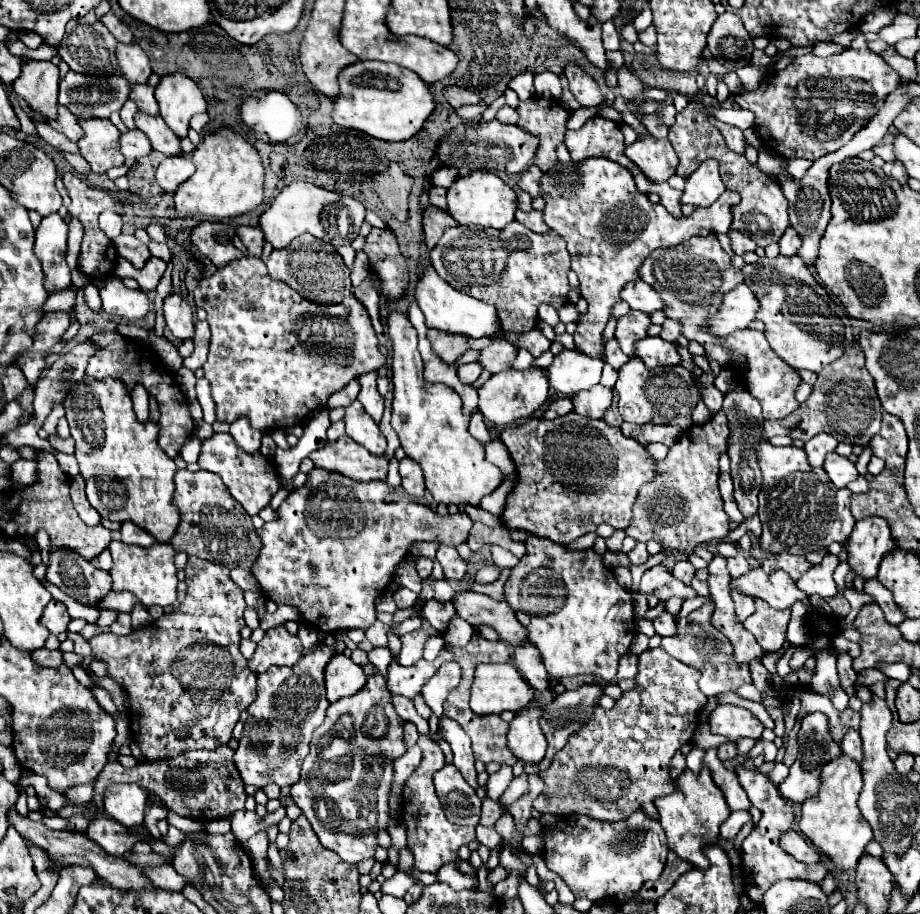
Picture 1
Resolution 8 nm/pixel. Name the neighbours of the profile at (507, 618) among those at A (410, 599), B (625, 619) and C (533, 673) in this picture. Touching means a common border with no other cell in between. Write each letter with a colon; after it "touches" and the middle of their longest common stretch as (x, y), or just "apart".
A: apart
B: touches (521, 625)
C: touches (519, 644)

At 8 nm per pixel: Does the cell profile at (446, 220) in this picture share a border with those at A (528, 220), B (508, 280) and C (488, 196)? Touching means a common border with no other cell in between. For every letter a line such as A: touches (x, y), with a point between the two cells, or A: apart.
A: apart
B: touches (441, 236)
C: touches (451, 216)

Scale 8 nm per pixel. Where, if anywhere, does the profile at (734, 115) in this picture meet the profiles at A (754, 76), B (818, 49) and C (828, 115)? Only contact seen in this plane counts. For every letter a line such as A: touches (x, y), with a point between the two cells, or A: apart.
A: apart
B: apart
C: touches (750, 111)

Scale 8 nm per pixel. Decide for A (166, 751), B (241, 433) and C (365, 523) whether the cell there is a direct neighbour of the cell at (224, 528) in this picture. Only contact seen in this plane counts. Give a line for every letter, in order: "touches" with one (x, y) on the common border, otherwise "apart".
A: touches (211, 561)
B: apart
C: touches (259, 550)

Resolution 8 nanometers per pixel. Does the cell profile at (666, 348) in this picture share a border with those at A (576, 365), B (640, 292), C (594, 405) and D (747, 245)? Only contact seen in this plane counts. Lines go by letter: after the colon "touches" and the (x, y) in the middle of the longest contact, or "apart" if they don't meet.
A: apart
B: apart
C: apart
D: apart

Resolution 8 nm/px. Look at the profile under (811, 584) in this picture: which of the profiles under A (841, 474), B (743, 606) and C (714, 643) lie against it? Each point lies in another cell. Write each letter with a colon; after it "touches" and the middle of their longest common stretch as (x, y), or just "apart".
A: apart
B: apart
C: apart

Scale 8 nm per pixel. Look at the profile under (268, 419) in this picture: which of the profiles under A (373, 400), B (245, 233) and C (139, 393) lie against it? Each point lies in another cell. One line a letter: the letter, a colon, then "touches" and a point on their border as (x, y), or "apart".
A: touches (366, 372)
B: touches (253, 256)
C: apart

